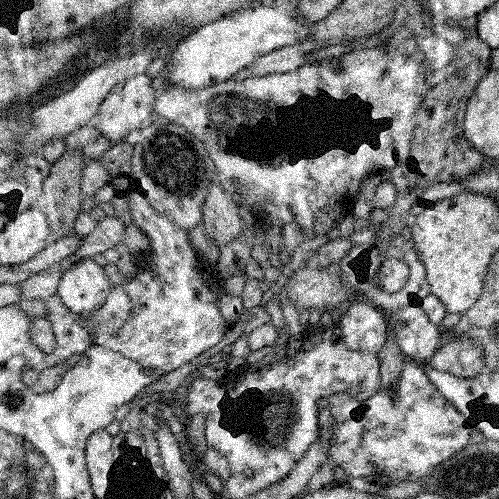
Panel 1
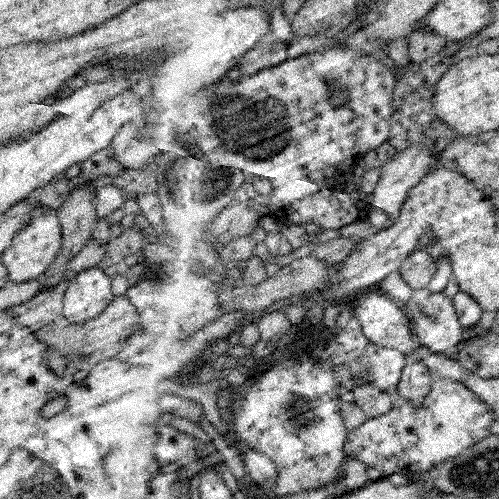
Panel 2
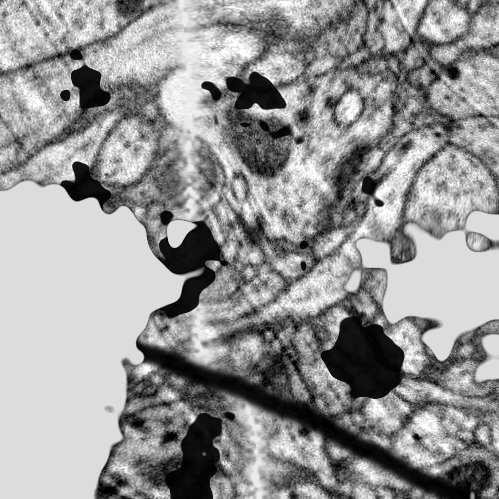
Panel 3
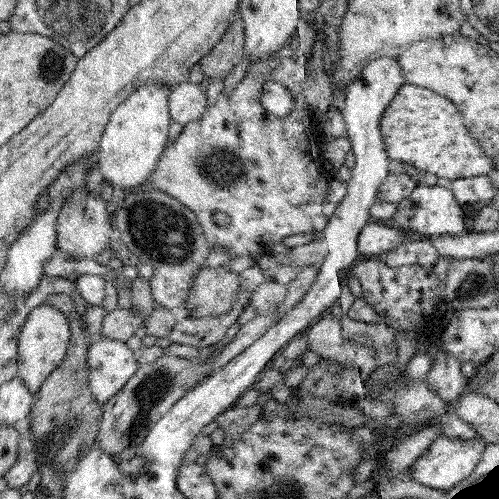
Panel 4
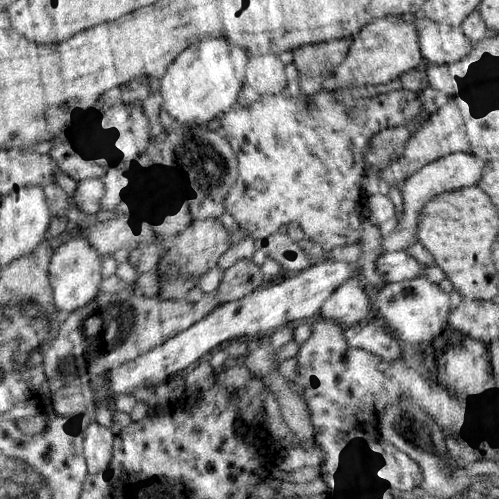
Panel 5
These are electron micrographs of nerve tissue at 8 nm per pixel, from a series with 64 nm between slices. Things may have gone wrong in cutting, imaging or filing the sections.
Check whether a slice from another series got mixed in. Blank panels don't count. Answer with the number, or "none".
none

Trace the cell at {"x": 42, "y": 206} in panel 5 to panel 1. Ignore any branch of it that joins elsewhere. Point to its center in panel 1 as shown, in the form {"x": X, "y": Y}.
{"x": 25, "y": 236}

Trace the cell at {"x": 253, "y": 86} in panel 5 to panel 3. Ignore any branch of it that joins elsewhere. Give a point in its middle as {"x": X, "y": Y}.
{"x": 279, "y": 69}

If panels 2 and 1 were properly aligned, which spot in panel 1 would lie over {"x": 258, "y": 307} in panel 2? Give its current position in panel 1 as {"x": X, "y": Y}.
{"x": 253, "y": 328}

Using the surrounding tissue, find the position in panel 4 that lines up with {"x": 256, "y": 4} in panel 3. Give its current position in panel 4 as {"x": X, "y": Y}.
{"x": 148, "y": 46}

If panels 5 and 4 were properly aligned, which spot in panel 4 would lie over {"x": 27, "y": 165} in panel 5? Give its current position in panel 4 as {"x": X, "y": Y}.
{"x": 26, "y": 288}

